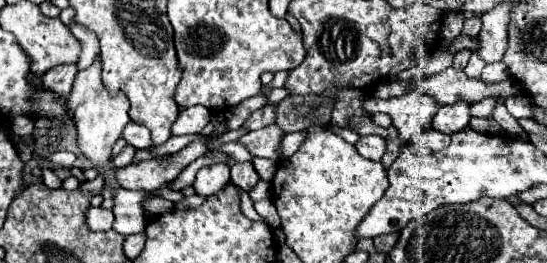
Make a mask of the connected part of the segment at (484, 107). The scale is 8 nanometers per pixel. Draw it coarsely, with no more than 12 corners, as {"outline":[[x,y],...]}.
{"outline":[[492,101],[472,105],[472,117],[492,119],[496,103]]}

